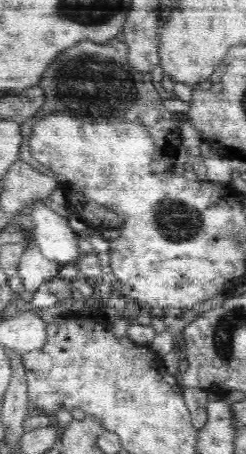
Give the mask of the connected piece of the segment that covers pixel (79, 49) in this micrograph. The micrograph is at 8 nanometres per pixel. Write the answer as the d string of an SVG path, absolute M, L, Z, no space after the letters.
M115 38L104 44L84 40L82 44L62 52L60 58L54 60L54 64L50 64L46 70L40 86L44 88L44 106L35 117L32 116L30 122L24 124L26 128L33 128L38 118L55 113L96 120L96 123L112 123L114 120L140 122L146 124L146 128L154 128L154 124L157 124L154 116L164 110L152 85L151 73L134 71L128 63L127 44Z

